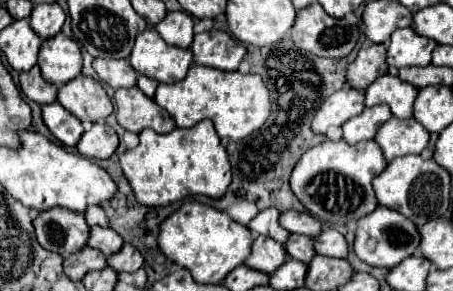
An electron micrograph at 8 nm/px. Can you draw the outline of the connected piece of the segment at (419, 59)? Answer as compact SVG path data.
M411 27L393 31L387 45L387 67L427 67L431 63L431 51L437 47L433 39L417 37Z

